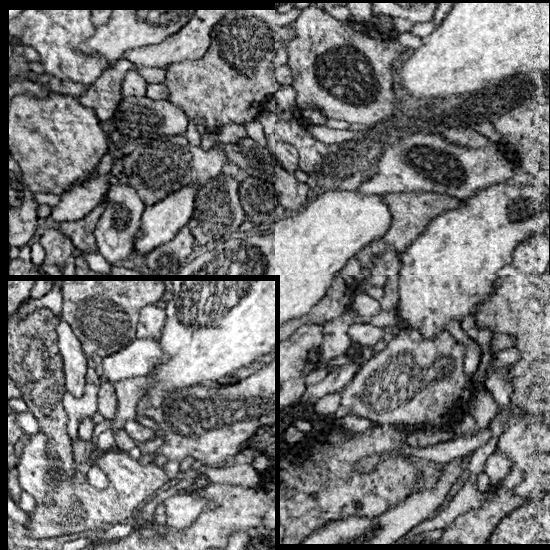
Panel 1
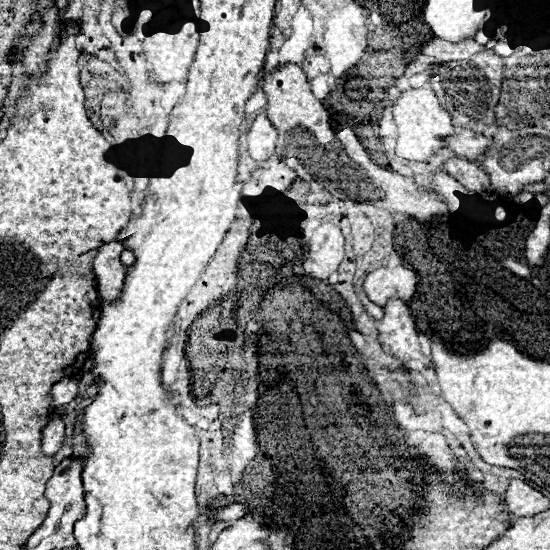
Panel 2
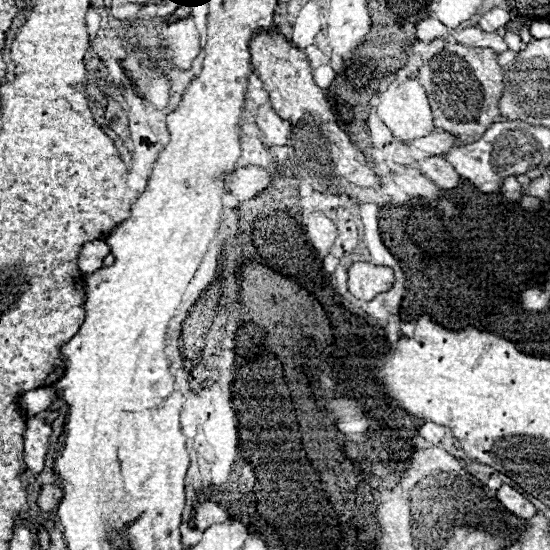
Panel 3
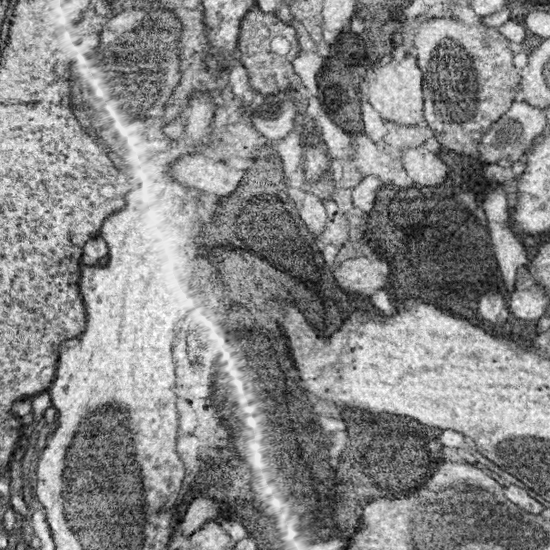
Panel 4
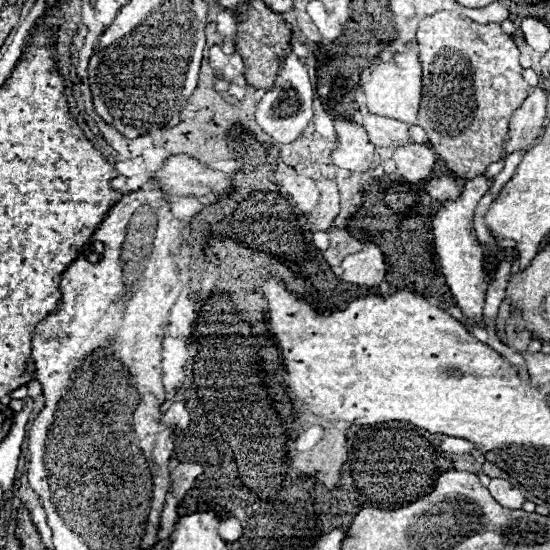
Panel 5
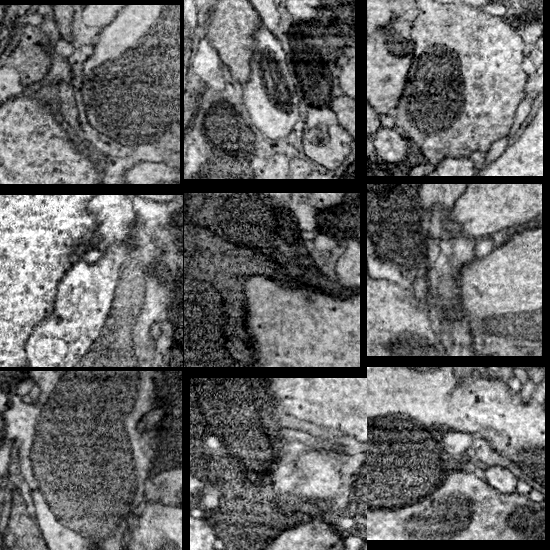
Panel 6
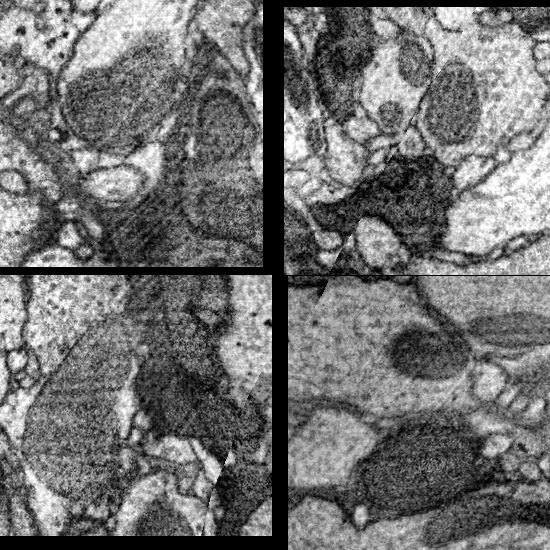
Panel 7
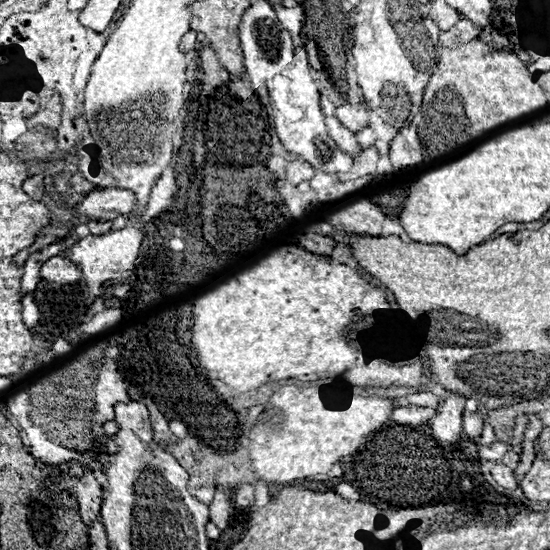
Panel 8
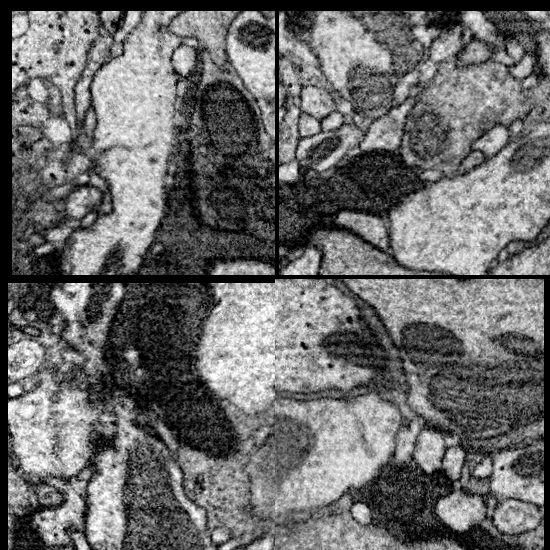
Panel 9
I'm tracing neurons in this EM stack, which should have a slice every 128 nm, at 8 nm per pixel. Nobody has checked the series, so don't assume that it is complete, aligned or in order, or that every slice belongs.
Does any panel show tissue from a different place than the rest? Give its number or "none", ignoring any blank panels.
1

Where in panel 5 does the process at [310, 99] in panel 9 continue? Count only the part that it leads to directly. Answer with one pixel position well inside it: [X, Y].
[384, 133]

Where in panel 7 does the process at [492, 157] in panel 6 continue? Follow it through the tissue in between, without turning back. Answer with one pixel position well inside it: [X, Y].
[523, 142]

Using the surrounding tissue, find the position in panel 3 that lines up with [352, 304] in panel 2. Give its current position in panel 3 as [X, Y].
[344, 308]

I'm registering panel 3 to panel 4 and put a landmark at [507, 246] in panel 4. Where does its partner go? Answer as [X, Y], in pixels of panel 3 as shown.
[511, 248]

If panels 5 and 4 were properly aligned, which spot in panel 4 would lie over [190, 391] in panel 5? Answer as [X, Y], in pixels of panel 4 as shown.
[192, 394]

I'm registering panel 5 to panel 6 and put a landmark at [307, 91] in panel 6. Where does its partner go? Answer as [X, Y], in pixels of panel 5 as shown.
[324, 92]

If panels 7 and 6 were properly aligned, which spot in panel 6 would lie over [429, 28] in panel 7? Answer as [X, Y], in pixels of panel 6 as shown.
[414, 0]

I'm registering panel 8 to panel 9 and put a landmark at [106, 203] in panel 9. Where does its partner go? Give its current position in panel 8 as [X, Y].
[100, 212]

